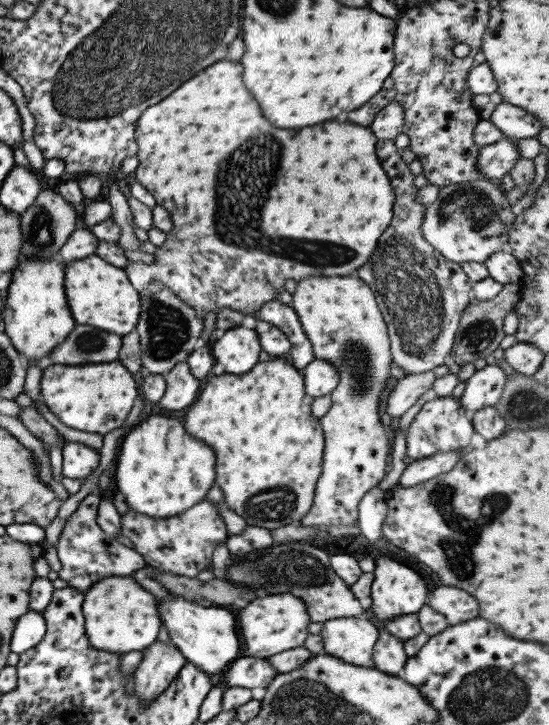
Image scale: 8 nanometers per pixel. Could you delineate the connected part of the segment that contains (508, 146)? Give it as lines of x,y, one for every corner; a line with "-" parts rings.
503,136
493,144
480,146
475,170
483,179
501,179
517,164
520,156
512,139

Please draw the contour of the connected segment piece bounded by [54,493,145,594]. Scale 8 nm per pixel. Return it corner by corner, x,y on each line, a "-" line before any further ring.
91,493
84,496
77,508
64,520
56,548
61,563
58,577
65,580
69,587
84,592
94,583
108,576
133,576
145,565
138,552
119,544
116,537
103,532
96,523
97,505
101,495

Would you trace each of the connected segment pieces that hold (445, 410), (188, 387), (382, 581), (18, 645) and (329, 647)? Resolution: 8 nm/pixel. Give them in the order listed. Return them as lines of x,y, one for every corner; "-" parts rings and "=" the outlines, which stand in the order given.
437,397
426,401
411,420
404,434
405,454
412,460
433,456
437,452
466,451
468,449
474,428
466,411
462,409
458,399
453,397
=
186,361
173,365
163,374
166,387
157,404
167,410
183,410
195,402
199,394
199,380
191,373
=
385,556
377,558
374,562
372,571
373,580
370,584
370,598
372,600
372,612
381,622
391,620
399,615
413,614
421,608
421,605
427,602
429,593
425,582
421,580
419,573
415,574
407,566
393,562
=
27,611
15,623
11,638
10,652
18,656
33,648
43,638
46,631
42,613
=
364,617
349,618
332,618
323,622
319,635
322,638
322,653
339,658
342,662
350,663
352,666
361,666
364,668
372,668
373,660
371,660
371,650
374,642
377,640
377,628

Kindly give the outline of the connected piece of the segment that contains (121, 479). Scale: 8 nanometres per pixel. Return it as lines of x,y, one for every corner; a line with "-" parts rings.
149,416
129,430
116,451
113,479
116,488
139,514
169,518
199,502
213,484
213,452
203,442
185,434
175,418

